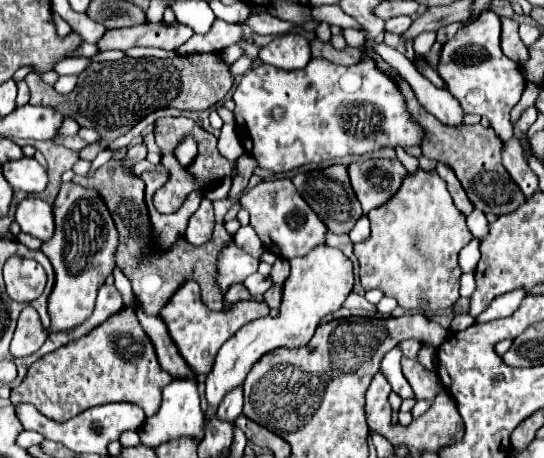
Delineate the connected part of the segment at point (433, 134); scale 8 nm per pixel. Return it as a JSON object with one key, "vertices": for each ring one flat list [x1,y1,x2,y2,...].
{"vertices":[[400,78,400,92,404,94,412,120,418,122,420,128,424,130,424,138,422,138,422,146,420,146,422,156,448,164,456,172,458,180,462,182,474,208,482,210,486,216,502,216,502,214,516,210,520,204,526,202,526,196,518,190,516,182,510,178,510,174,502,166,502,160,500,160,502,140,498,138,498,142,496,142,496,132,492,128,484,128,482,124,456,126,456,128,444,126,442,122,436,122,436,118,432,118,432,114,428,114,418,104,412,88,408,86,408,82,404,82,404,78]]}

